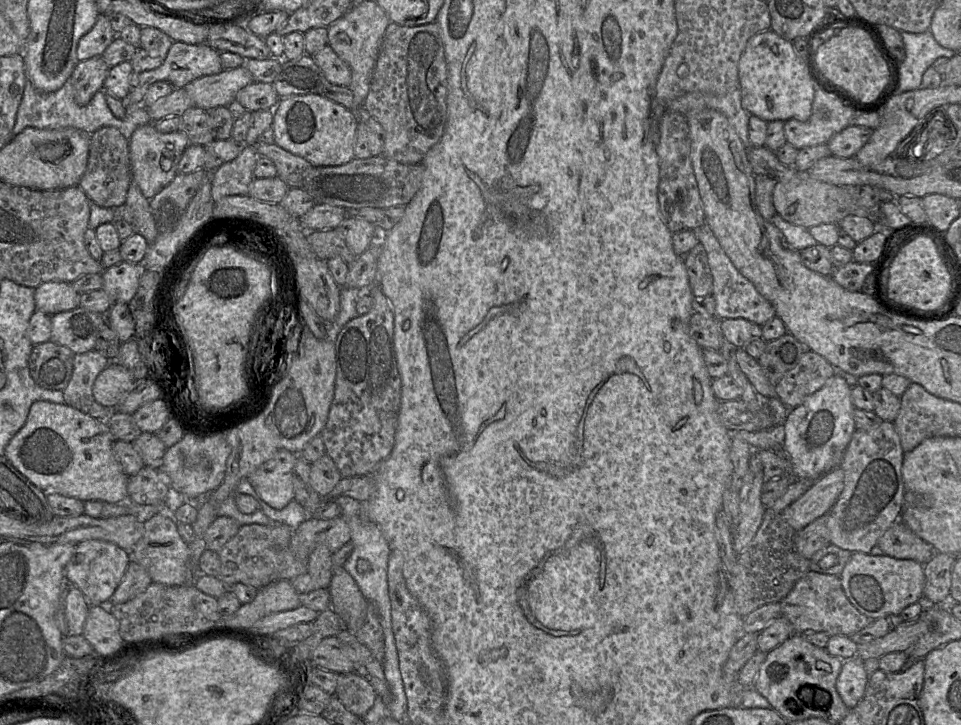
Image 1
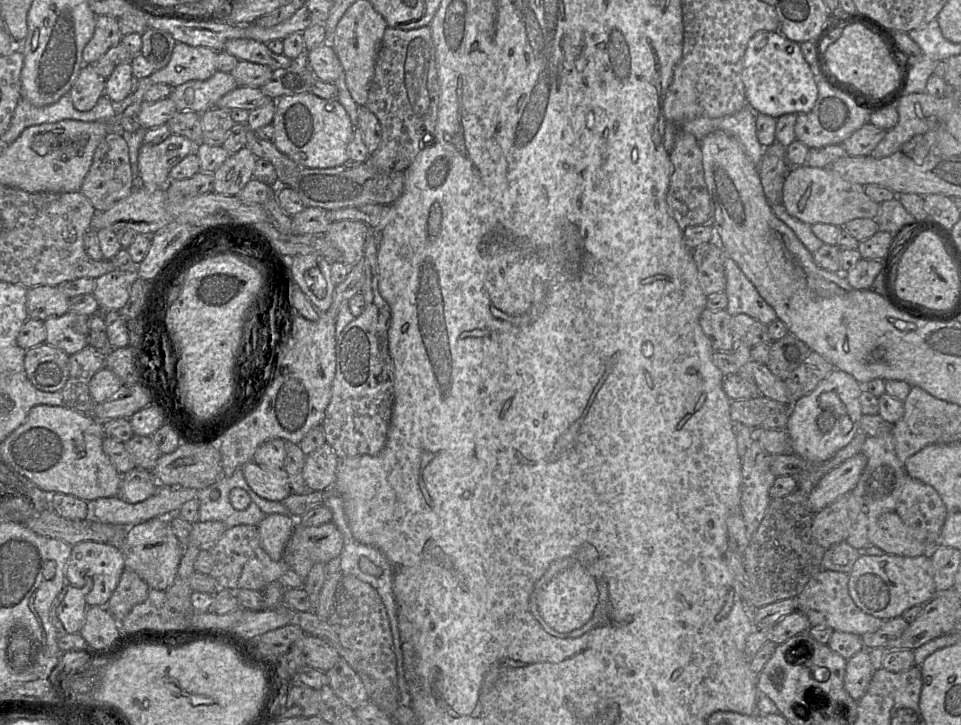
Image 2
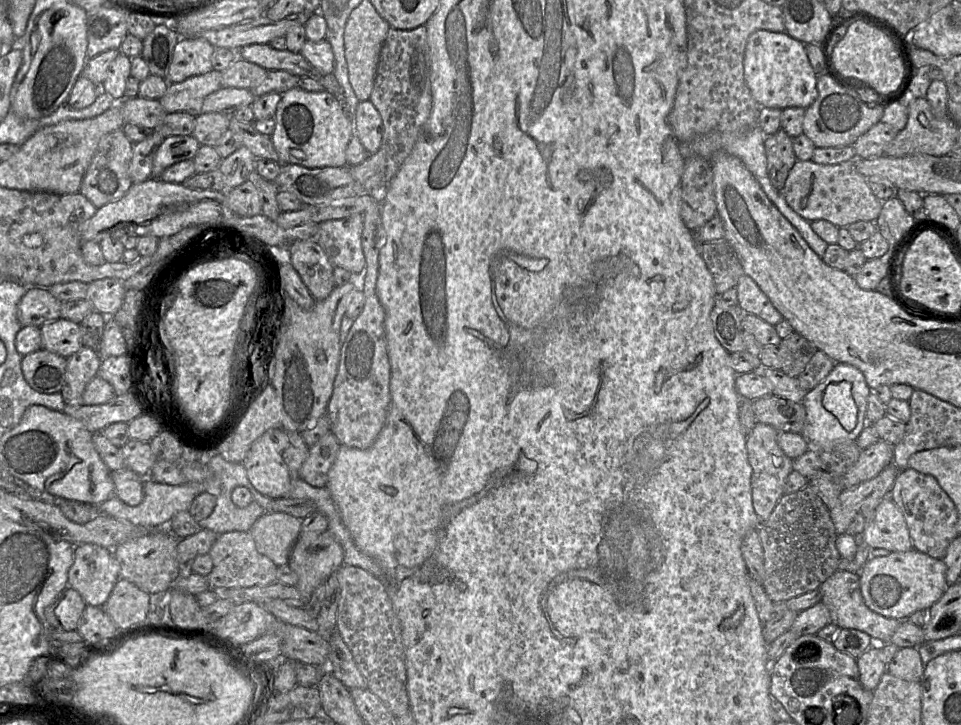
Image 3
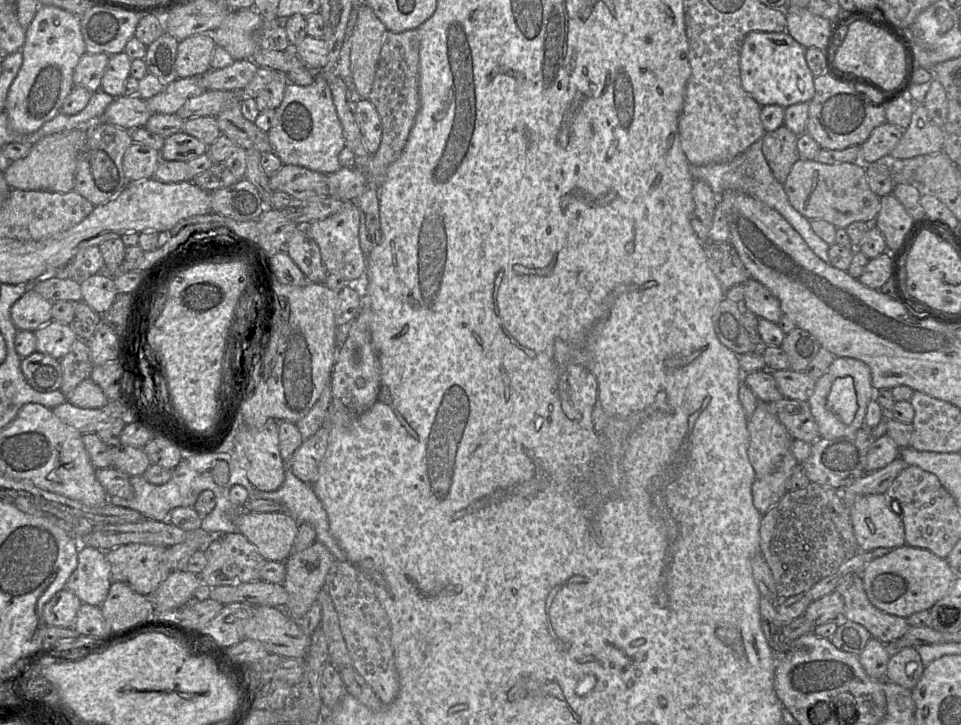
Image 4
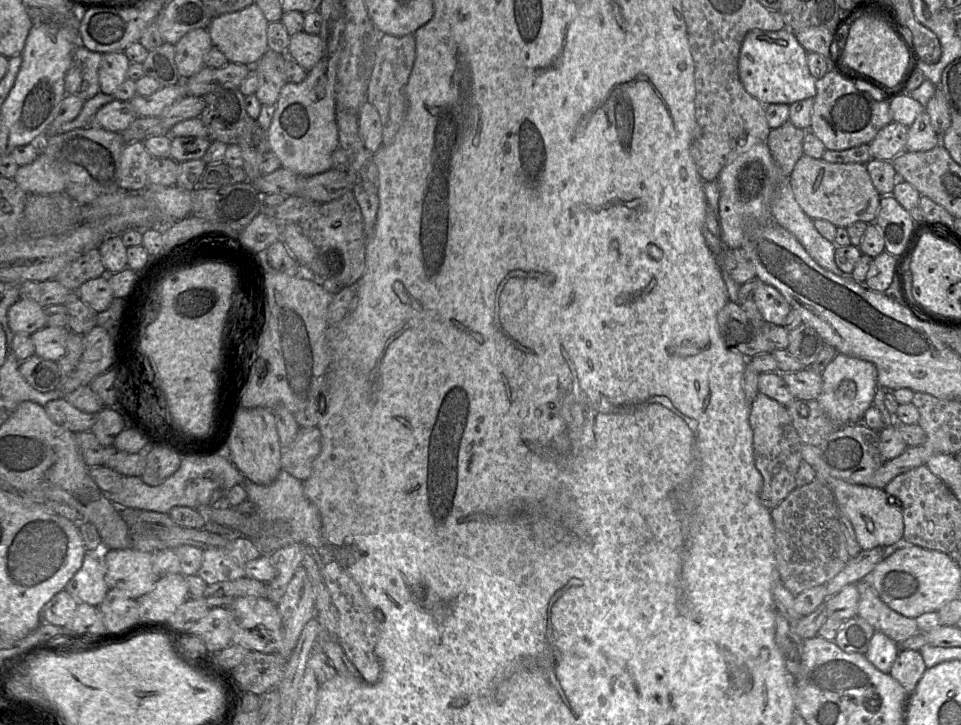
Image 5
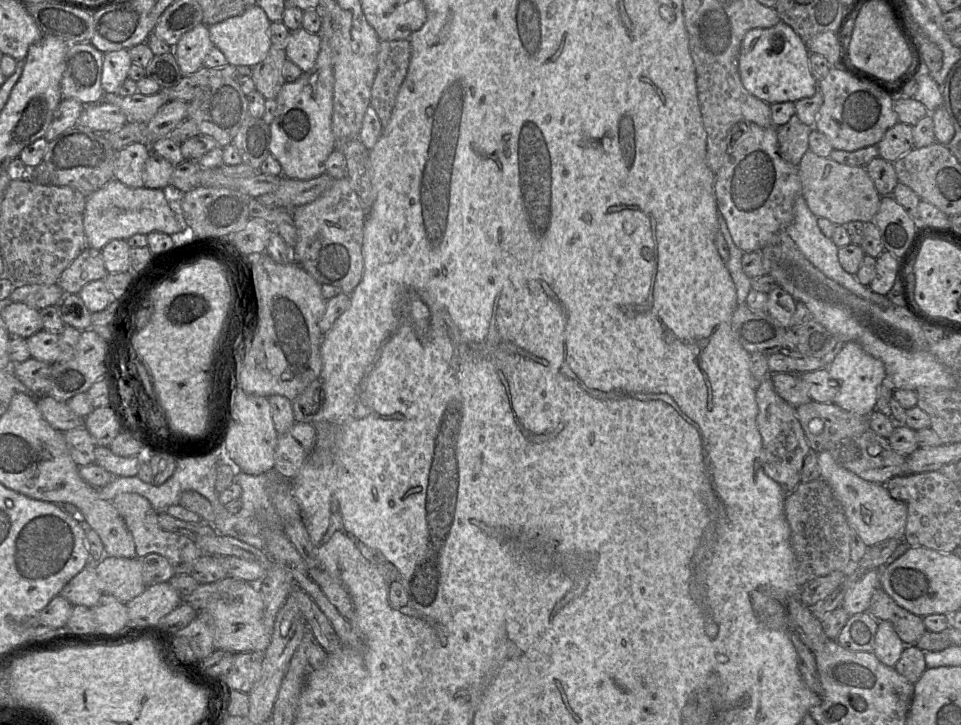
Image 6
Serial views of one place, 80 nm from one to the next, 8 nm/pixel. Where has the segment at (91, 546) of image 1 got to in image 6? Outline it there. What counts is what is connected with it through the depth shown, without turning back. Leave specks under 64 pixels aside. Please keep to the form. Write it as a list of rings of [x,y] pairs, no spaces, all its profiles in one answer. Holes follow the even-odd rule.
[[[90,559],[84,569],[64,586],[59,595],[73,606],[93,608],[103,595],[96,573],[96,561]]]

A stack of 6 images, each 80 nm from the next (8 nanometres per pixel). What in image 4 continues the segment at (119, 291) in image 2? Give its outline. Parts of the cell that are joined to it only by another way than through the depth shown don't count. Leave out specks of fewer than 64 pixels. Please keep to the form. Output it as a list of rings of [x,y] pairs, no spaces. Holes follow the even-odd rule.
[[[106,272],[92,275],[80,285],[82,301],[100,315],[111,308],[118,294],[113,277]]]

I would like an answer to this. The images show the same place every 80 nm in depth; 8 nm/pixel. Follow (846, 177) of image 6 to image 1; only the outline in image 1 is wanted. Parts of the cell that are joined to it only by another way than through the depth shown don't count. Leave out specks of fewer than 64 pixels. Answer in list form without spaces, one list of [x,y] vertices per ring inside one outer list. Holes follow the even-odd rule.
[[[797,171],[789,181],[778,181],[773,190],[776,213],[785,221],[807,229],[820,224],[838,224],[848,215],[867,217],[877,221],[876,212],[867,212],[857,205],[861,186],[836,186],[813,179],[807,171]]]

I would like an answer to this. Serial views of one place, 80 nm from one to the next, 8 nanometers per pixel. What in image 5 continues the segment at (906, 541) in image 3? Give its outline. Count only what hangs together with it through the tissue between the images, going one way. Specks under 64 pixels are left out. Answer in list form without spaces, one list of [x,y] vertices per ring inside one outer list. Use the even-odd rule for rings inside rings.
[[[836,479],[827,484],[834,493],[840,511],[850,520],[862,550],[899,545],[903,542],[904,520],[902,506],[885,489],[850,484]]]

